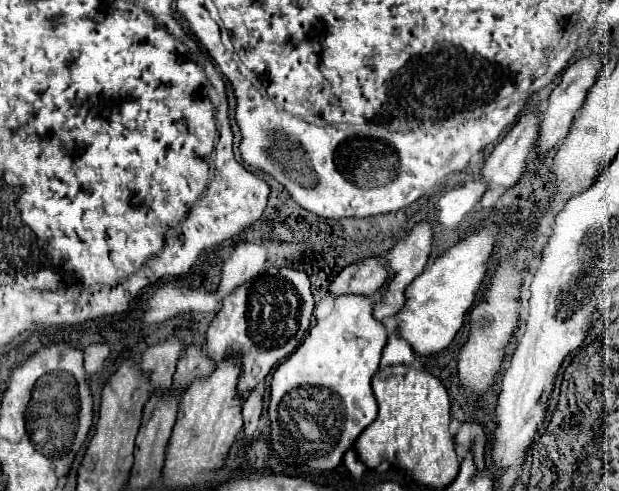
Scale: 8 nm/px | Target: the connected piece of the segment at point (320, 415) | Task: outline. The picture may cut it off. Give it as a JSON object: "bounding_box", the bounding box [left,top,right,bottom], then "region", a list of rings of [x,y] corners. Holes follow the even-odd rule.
{"bounding_box":[268,258,388,472],"region":[[[368,258],[346,266],[328,288],[332,296],[338,296],[332,312],[324,320],[318,320],[296,352],[274,370],[268,402],[270,444],[286,464],[330,472],[354,446],[360,432],[376,420],[378,406],[370,382],[378,370],[388,332],[382,322],[372,318],[372,294],[382,288],[386,276],[384,258]],[[306,384],[324,388],[298,388]]]}

